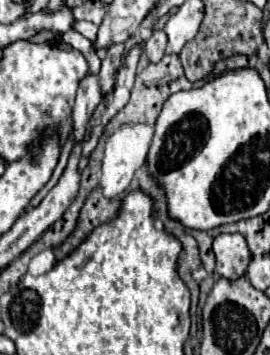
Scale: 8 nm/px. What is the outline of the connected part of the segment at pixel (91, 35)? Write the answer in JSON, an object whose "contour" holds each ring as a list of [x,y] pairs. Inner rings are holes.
{"contour":[[[76,22],[74,28],[84,36],[88,38],[90,42],[96,42],[96,34],[98,34],[98,26],[92,24],[92,22]]]}

